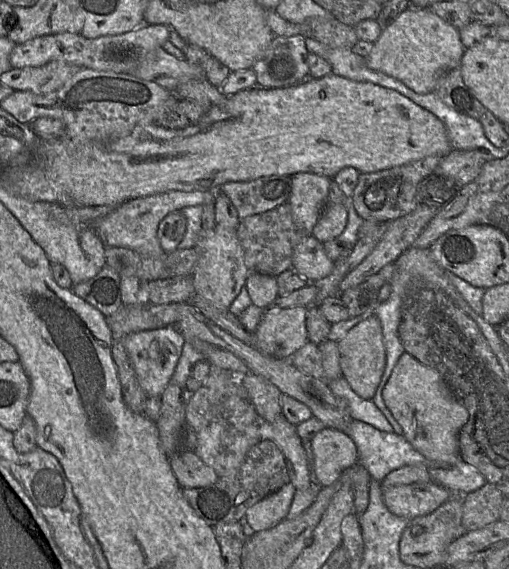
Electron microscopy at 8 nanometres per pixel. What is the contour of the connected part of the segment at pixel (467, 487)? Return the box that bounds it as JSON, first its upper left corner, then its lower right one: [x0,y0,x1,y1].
[429,460,486,496]

